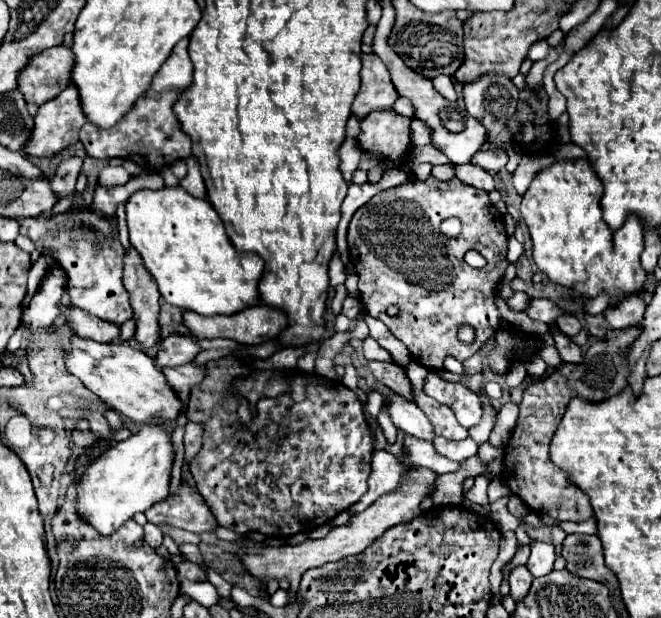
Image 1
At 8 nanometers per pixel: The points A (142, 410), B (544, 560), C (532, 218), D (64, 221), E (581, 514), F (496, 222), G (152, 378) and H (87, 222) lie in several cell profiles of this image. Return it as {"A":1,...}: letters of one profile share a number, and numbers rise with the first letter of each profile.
{"A":1,"B":2,"C":3,"D":4,"E":5,"F":6,"G":1,"H":4}

